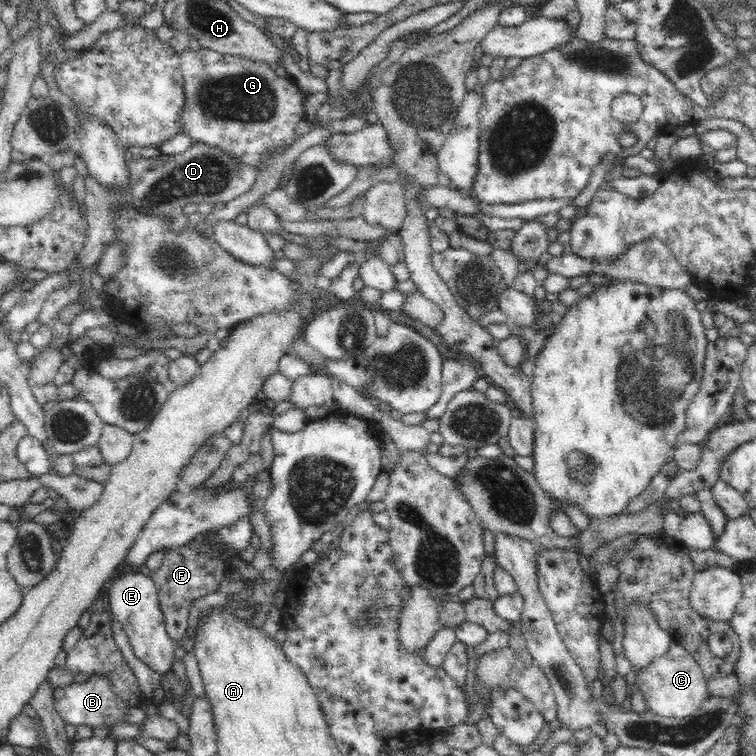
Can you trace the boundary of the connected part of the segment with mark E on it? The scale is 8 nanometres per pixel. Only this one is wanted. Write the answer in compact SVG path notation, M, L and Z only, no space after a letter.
M141 571L124 572L108 584L107 595L109 610L122 623L123 630L128 635L128 640L136 653L136 658L161 675L167 673L171 668L176 644L175 641L170 640L166 632L153 580Z

